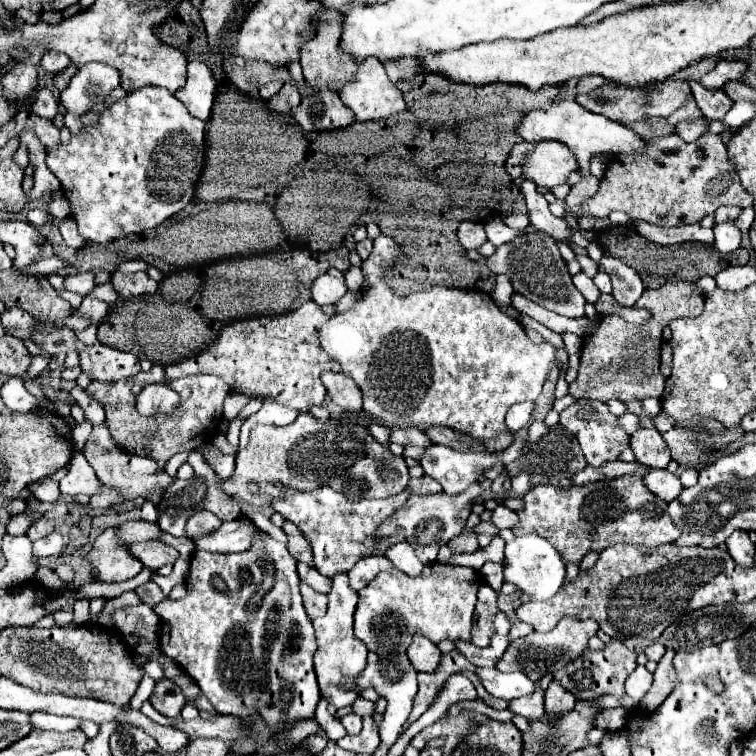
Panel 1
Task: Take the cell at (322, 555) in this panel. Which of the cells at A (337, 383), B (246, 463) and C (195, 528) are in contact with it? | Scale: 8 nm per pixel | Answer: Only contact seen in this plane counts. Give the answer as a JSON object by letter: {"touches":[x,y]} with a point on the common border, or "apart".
{"A":"apart","B":{"touches":[346,493]},"C":"apart"}

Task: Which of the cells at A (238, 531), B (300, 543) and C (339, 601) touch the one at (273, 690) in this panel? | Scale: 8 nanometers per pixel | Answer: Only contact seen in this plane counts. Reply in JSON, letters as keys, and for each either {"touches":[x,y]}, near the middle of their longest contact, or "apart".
{"A":{"touches":[235,552]},"B":{"touches":[290,553]},"C":{"touches":[313,658]}}

